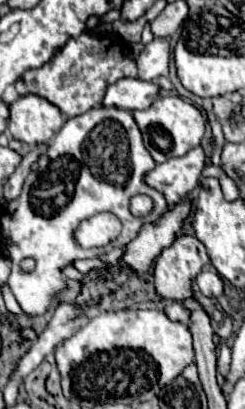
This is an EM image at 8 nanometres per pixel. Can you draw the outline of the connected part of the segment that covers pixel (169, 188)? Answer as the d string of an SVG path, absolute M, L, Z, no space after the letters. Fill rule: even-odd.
M198 146L190 150L186 156L170 158L162 164L156 164L156 168L144 176L144 182L150 188L164 194L166 202L174 206L180 198L184 198L190 190L196 188L202 168L204 168L204 152Z

